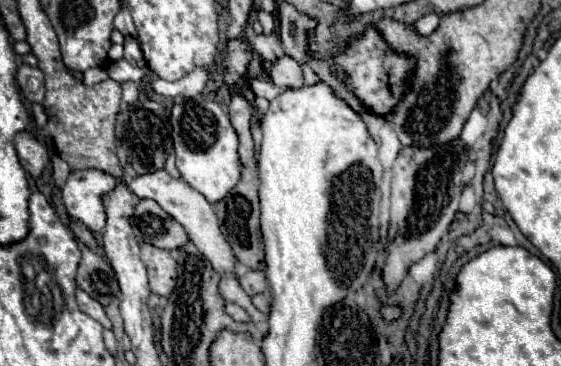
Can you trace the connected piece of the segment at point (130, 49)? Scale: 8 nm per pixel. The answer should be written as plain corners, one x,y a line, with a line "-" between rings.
126,36
124,38
124,58
132,64
132,66
146,66
144,62
144,56
142,56
142,50
140,50
140,44
136,38
132,36

